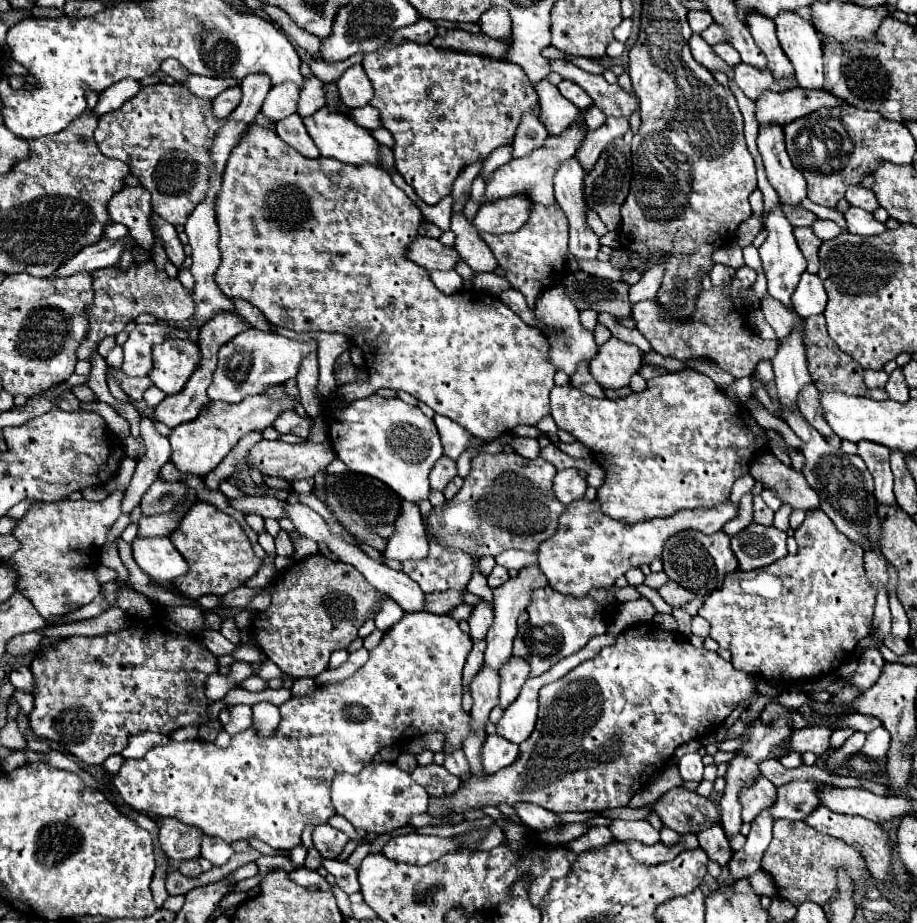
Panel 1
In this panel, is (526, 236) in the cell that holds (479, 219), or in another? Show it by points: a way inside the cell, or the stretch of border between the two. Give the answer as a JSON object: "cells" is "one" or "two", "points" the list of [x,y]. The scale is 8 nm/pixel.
{"cells":"two","points":[[481,236],[484,233],[500,235],[517,232],[519,227],[522,227],[529,218],[531,203]]}

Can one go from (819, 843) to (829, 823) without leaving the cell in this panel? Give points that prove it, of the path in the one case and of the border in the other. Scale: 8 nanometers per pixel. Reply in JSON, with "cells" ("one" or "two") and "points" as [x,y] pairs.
{"cells":"two","points":[[805,821],[808,826],[811,826],[811,830],[839,838],[846,842],[846,844],[855,847],[866,861],[870,880]]}

